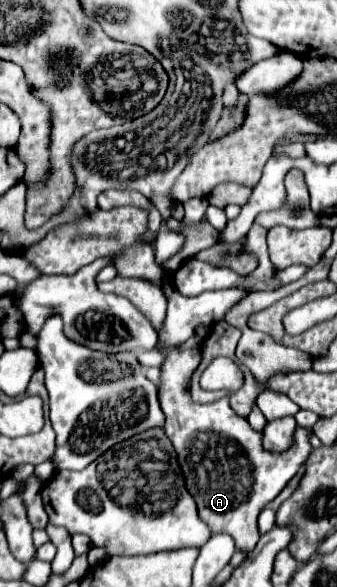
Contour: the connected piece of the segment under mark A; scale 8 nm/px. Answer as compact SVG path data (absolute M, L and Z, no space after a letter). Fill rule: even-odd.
M176 346L176 348L166 350L164 354L166 354L166 362L162 364L162 382L160 382L160 404L162 404L162 412L166 414L164 430L178 452L178 462L182 466L184 478L186 478L186 488L198 504L200 518L212 528L212 532L214 534L218 534L218 532L230 534L234 538L238 550L250 552L256 546L256 542L260 540L260 532L258 532L258 524L256 524L258 514L262 512L262 508L268 502L272 502L280 494L280 490L290 482L290 478L308 460L308 456L312 452L312 444L310 444L312 430L298 426L296 436L294 436L296 438L294 446L288 452L282 452L282 454L266 452L262 448L262 434L254 432L252 426L248 424L248 420L240 418L230 408L226 398L212 402L212 404L194 404L192 402L186 384L200 362L198 348L178 350L178 346Z

